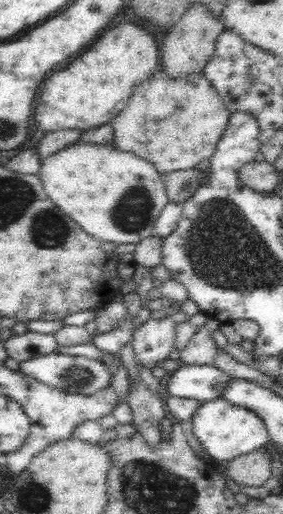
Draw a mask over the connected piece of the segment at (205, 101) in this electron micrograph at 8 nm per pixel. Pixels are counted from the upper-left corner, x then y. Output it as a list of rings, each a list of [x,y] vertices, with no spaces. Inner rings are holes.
[[[162,70],[157,75],[151,75],[146,82],[134,89],[134,99],[127,111],[119,112],[111,121],[111,144],[119,151],[131,151],[137,157],[153,163],[157,171],[163,174],[167,174],[167,171],[191,169],[203,160],[210,160],[232,114],[202,72],[171,79]],[[141,105],[141,115],[123,115],[133,107],[139,109]],[[165,105],[175,111],[165,117],[151,117],[153,109],[161,109]]]

